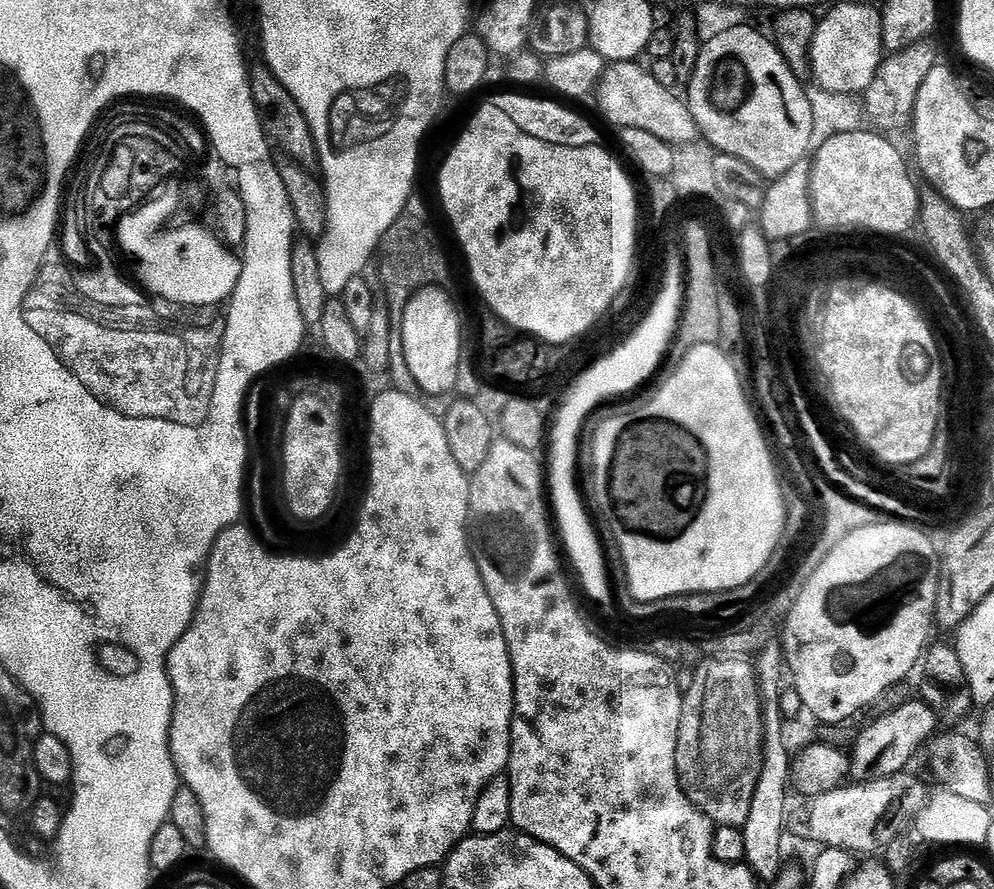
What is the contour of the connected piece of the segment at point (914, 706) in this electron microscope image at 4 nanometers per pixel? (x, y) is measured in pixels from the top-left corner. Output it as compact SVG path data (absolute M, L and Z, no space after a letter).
M913 700L905 704L905 706L900 706L897 711L883 713L878 718L870 726L864 726L861 729L859 738L856 739L850 750L849 775L857 783L892 777L896 773L905 771L924 742L927 741L926 743L929 743L933 739L932 734L935 732L938 724L933 708L924 702L919 702L919 700Z

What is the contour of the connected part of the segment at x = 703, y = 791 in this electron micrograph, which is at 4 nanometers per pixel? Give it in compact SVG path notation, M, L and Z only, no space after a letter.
M724 658L728 660L705 659L695 669L696 677L692 685L687 685L682 722L678 734L676 769L681 781L687 782L689 798L717 824L743 828L746 818L750 818L750 804L754 802L754 792L764 766L764 701L756 669L744 658Z

